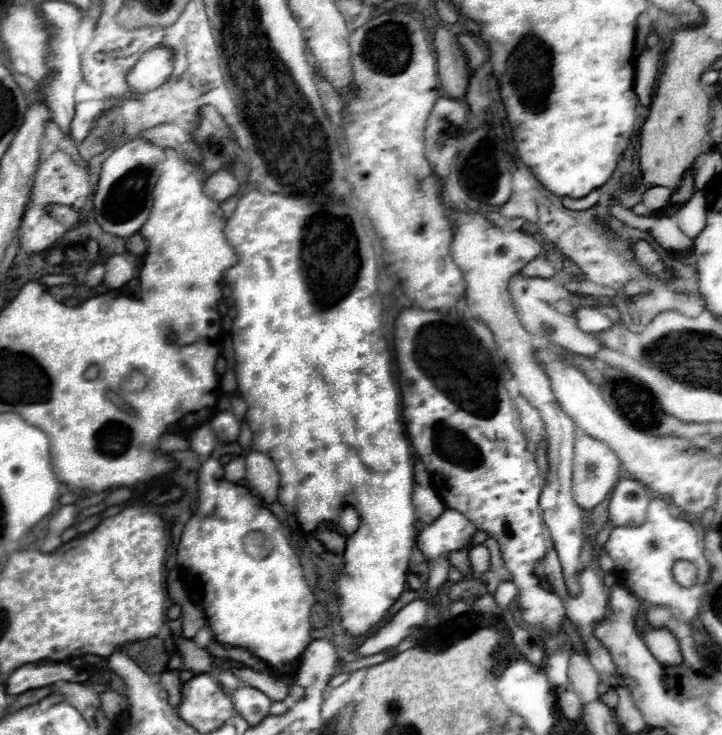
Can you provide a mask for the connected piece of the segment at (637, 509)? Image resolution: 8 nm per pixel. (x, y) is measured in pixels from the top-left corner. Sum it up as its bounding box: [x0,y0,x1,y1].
[608,478,650,526]

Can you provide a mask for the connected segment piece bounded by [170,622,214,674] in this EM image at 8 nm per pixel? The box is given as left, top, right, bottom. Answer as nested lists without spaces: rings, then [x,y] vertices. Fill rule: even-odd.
[[[170,622],[170,630],[172,630],[172,634],[174,634],[174,644],[176,644],[178,652],[180,652],[182,664],[184,664],[190,672],[194,672],[194,674],[210,672],[212,666],[214,666],[212,656],[210,656],[206,650],[202,650],[200,646],[196,646],[194,640],[184,638],[184,636],[180,634],[180,622]]]

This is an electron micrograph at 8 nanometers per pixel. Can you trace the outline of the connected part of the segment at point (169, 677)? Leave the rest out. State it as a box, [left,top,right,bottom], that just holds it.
[160,670,182,706]

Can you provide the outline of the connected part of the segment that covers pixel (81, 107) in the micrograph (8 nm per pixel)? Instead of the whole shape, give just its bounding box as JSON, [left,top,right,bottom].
[70,100,112,142]

